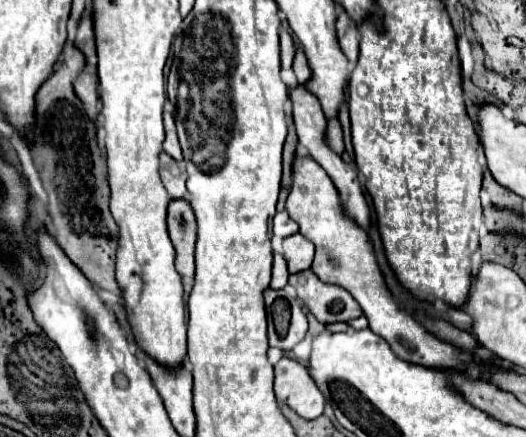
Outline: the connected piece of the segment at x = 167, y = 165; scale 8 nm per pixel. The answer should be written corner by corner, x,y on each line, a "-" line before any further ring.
159,153
159,173
161,173
161,181
163,181
165,189
169,191
171,199
187,195
187,189
185,189
187,173
185,173
183,161
175,161
167,153

